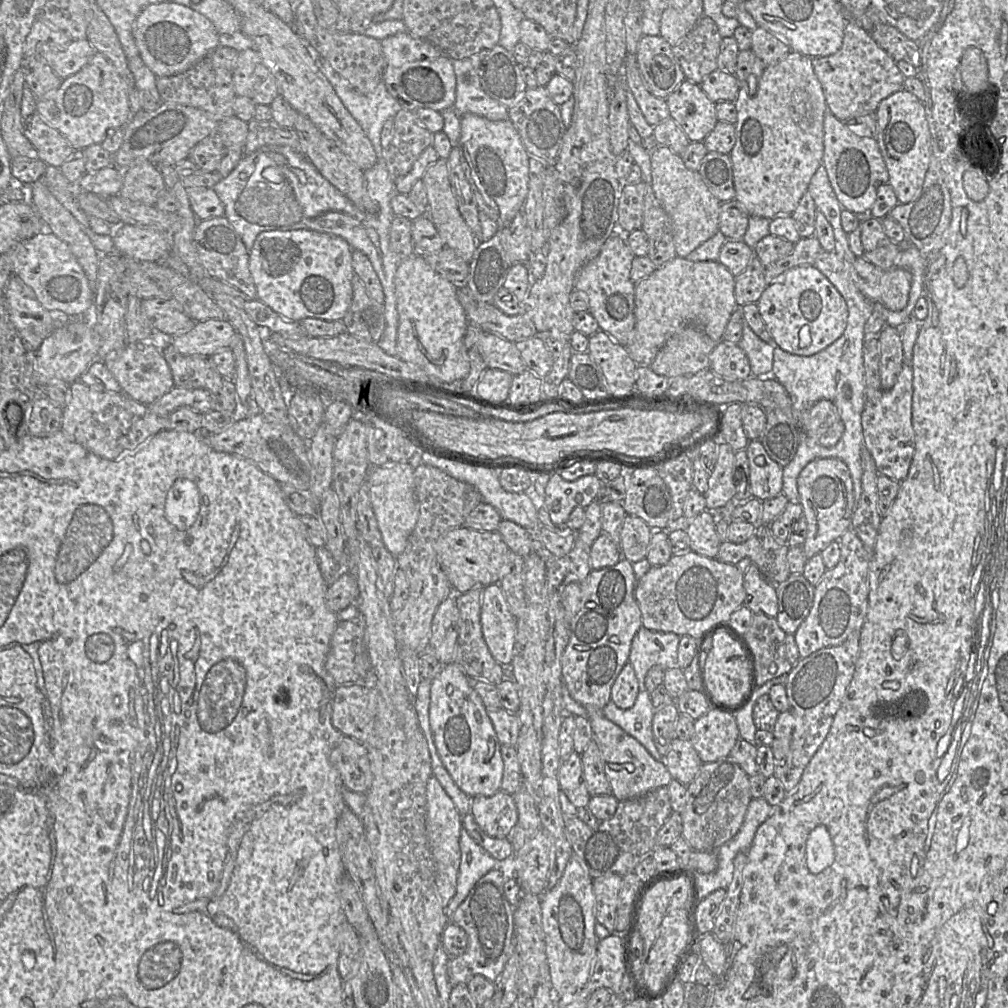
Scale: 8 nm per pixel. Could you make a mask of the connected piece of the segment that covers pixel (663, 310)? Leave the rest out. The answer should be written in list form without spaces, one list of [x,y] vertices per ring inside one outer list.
[[[675,257],[657,267],[646,278],[635,284],[636,324],[632,337],[626,346],[630,357],[640,366],[650,366],[667,340],[686,326],[702,328],[714,341],[723,340],[727,323],[738,306],[735,299],[735,276],[719,261],[694,262],[687,258]]]

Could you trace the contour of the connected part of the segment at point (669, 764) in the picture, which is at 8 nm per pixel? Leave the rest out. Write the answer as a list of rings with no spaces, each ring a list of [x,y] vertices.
[[[678,737],[673,740],[669,752],[663,756],[663,763],[672,779],[686,786],[694,780],[703,764],[690,740]]]

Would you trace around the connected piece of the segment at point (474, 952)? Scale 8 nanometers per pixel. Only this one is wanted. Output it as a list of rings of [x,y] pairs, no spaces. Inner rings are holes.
[[[513,854],[510,861],[498,861],[503,867],[495,868],[481,877],[458,906],[451,922],[461,927],[468,936],[466,951],[450,959],[449,977],[452,985],[466,985],[476,975],[494,982],[515,951],[514,907],[504,894],[504,884],[513,875]]]

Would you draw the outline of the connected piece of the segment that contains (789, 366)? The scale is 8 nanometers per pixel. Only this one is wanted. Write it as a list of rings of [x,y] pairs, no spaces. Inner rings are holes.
[[[821,165],[813,177],[808,186],[808,193],[813,198],[816,208],[820,211],[828,222],[831,224],[834,236],[835,236],[835,250],[832,252],[824,251],[820,254],[815,262],[813,267],[818,269],[822,274],[824,274],[828,280],[836,287],[836,289],[840,292],[840,294],[845,299],[848,306],[848,321],[847,326],[840,338],[838,338],[831,345],[826,347],[825,349],[819,351],[818,353],[811,356],[800,356],[788,353],[781,349],[780,347],[774,348],[773,353],[773,369],[771,376],[777,379],[787,390],[788,394],[792,397],[793,404],[793,414],[796,417],[796,411],[798,410],[807,410],[814,403],[819,400],[829,400],[834,405],[836,405],[839,414],[844,423],[844,432],[840,440],[836,445],[832,447],[825,447],[819,445],[815,442],[814,439],[807,437],[803,430],[801,429],[801,442],[797,449],[797,452],[792,459],[792,461],[783,468],[783,488],[782,494],[784,494],[790,503],[799,503],[799,492],[797,486],[797,479],[800,472],[803,468],[810,463],[811,461],[818,458],[838,458],[842,460],[847,467],[849,468],[850,474],[853,480],[853,489],[854,489],[854,502],[855,508],[858,506],[860,497],[862,495],[862,477],[863,477],[863,469],[862,469],[862,446],[864,446],[863,439],[863,431],[862,431],[862,412],[865,406],[865,391],[867,385],[865,383],[865,370],[864,370],[864,360],[863,360],[863,345],[865,340],[865,324],[873,311],[875,310],[875,306],[873,302],[871,302],[858,288],[857,284],[853,280],[851,276],[851,264],[855,259],[854,253],[851,251],[849,247],[848,234],[843,230],[841,224],[841,212],[844,209],[840,204],[837,196],[830,184],[826,169],[823,165]]]

